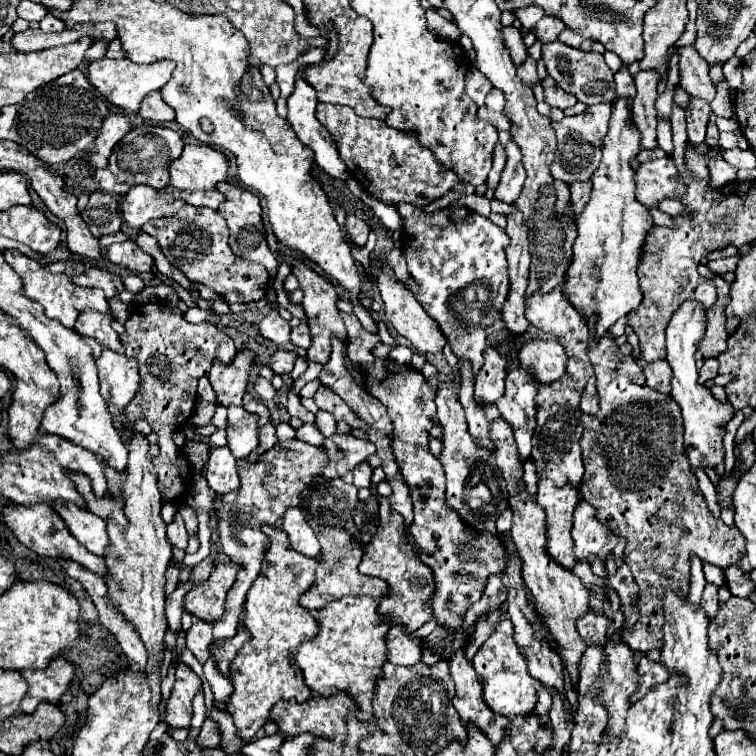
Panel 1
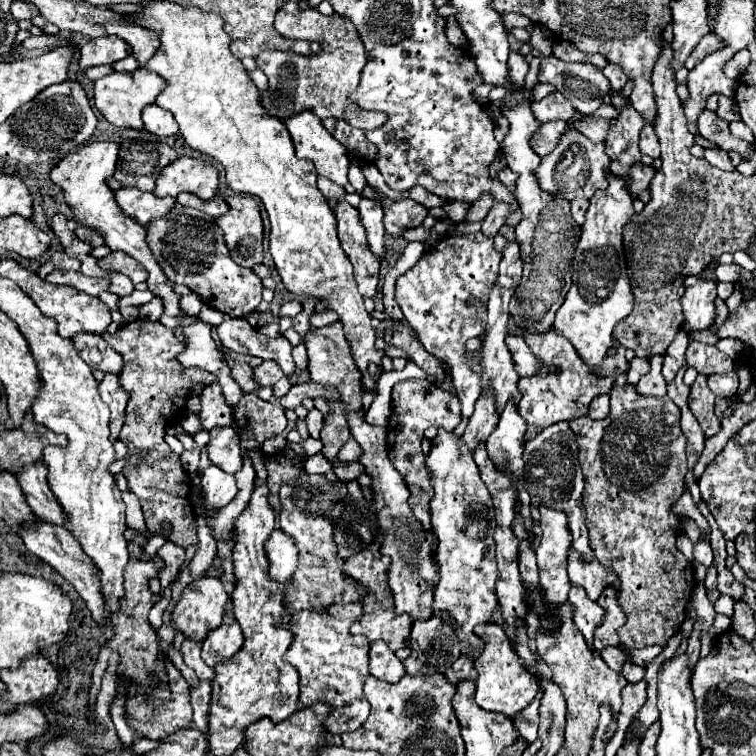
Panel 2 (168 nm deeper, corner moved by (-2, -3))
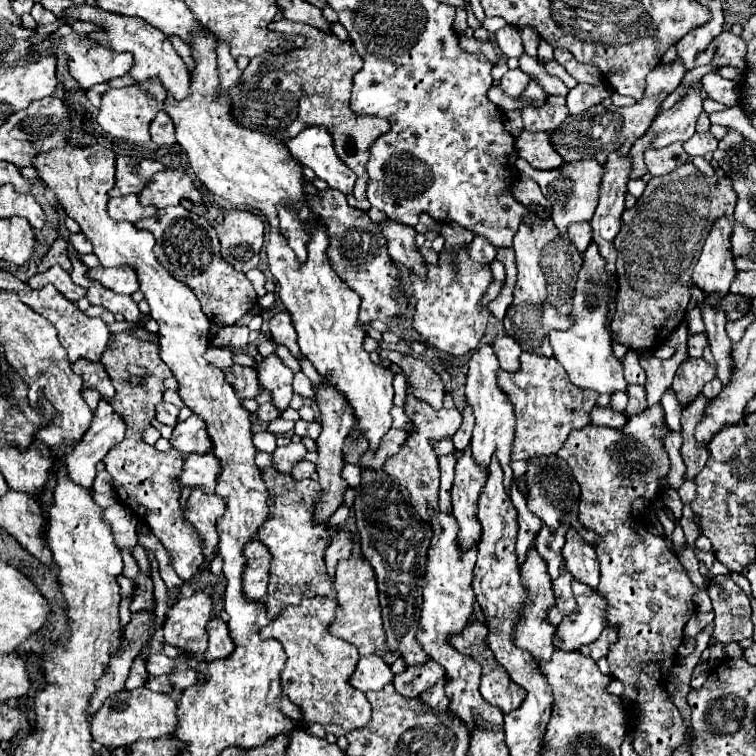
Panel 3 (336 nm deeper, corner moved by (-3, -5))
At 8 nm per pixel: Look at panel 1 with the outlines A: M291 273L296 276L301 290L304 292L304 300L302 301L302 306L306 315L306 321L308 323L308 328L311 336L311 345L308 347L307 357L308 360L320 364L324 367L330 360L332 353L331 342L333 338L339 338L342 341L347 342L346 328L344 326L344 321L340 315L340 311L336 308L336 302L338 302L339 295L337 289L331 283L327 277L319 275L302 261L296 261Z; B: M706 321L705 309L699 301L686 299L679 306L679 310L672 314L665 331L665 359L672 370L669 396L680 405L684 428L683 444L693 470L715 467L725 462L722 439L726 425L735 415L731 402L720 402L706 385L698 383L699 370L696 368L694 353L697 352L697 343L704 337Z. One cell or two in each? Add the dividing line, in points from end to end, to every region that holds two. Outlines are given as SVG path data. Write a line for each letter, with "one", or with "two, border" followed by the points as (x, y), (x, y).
A: one
B: one

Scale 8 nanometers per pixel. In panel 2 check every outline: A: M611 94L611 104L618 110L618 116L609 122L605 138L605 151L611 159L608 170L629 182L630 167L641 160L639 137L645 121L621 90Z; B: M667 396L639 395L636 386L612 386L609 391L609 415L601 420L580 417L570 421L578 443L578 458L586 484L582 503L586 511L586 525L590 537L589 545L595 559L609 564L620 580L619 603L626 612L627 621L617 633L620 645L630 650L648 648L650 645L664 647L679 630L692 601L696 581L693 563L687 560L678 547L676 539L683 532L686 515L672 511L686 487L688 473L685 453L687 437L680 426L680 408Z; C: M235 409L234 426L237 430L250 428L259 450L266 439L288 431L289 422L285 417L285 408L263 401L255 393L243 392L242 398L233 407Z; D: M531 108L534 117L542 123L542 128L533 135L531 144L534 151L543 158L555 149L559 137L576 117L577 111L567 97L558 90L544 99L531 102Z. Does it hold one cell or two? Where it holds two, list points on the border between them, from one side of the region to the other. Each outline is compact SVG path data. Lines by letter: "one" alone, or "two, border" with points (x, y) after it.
A: one
B: one
C: one
D: two, border (569, 122), (563, 119), (554, 119), (547, 120), (542, 124)

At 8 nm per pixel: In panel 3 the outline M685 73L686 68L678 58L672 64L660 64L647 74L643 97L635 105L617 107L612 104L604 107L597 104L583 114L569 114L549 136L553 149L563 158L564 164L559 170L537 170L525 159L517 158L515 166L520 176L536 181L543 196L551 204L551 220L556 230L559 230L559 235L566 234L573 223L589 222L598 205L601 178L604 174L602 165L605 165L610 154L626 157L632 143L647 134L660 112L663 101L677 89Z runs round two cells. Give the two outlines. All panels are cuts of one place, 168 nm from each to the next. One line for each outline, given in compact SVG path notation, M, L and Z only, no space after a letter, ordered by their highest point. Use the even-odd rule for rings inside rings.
M680 59L672 64L660 64L647 74L643 97L635 105L617 107L612 104L604 107L597 104L579 115L568 115L567 118L550 132L549 141L553 149L561 155L564 164L594 160L605 165L610 154L626 157L635 140L647 134L656 115L659 114L663 101L677 89L685 77L686 68Z
M517 158L515 166L520 176L529 177L539 185L543 196L552 206L551 220L559 235L566 234L568 227L573 223L579 223L591 219L598 205L601 178L604 174L603 167L594 160L563 164L559 170L537 170L525 159Z

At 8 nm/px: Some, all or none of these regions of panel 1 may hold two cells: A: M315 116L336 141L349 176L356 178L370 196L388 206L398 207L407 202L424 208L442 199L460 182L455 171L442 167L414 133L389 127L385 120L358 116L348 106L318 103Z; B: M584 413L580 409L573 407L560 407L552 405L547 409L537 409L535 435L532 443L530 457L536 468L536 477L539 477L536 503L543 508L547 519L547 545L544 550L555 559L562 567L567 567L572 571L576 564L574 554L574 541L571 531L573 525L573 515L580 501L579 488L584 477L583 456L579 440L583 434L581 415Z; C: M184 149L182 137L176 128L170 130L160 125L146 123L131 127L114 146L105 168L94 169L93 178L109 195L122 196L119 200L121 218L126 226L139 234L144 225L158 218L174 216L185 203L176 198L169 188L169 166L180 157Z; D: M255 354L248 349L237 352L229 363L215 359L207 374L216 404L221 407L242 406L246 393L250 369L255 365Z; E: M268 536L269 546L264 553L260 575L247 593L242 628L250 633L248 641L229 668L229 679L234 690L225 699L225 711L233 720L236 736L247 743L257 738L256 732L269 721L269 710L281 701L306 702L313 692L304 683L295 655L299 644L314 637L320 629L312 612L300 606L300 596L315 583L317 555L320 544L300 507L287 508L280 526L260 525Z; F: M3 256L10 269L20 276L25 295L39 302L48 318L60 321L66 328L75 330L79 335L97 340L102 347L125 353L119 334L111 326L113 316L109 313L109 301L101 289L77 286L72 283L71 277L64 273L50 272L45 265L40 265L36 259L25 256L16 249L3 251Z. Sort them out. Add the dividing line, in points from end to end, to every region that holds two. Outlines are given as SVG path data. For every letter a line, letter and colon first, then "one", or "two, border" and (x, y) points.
A: one
B: two, border (539, 479), (548, 478), (556, 486), (563, 486), (567, 482), (578, 491)
C: two, border (168, 188), (155, 189), (149, 185), (134, 183), (122, 196)
D: one
E: two, border (280, 526), (290, 548), (309, 557), (316, 558)
F: two, border (108, 313), (94, 309), (85, 309), (75, 319), (73, 329)

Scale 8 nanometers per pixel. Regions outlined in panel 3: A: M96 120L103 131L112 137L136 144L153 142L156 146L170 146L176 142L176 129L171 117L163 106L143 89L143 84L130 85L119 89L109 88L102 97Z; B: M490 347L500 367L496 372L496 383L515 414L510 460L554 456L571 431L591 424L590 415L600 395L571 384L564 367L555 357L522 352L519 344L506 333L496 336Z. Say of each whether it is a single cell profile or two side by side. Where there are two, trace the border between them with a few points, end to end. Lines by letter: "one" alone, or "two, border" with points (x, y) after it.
A: two, border (162, 109), (156, 113), (149, 123), (148, 133), (150, 141)
B: two, border (522, 352), (519, 355), (519, 365), (515, 370), (512, 372), (500, 370)

